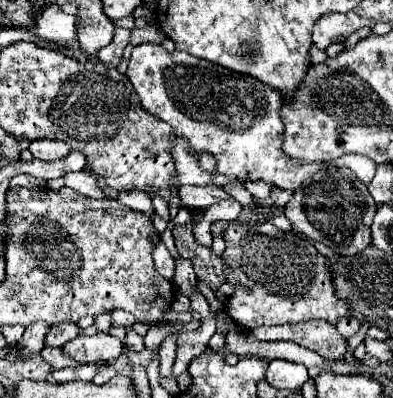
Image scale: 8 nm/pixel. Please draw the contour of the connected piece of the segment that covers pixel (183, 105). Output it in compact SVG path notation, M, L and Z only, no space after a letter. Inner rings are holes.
M139 44L133 48L127 78L139 94L143 108L173 126L177 136L173 148L177 184L209 184L213 175L225 174L237 180L273 180L273 186L295 192L309 176L330 166L349 168L363 184L369 184L375 176L377 164L363 155L343 155L332 164L289 158L281 150L285 130L279 116L281 96L251 76L231 72L181 50L167 52L159 44ZM187 144L193 144L197 154L189 154ZM203 150L217 158L216 172L205 172L197 164L197 156Z

